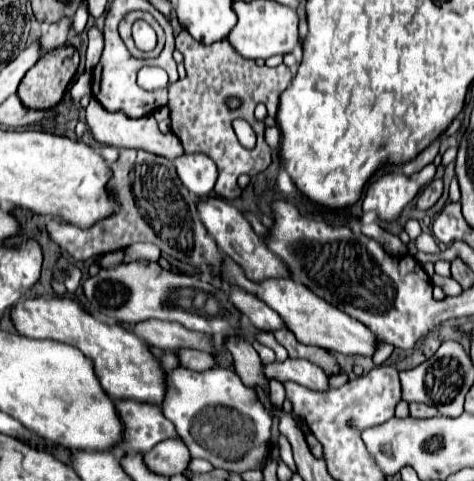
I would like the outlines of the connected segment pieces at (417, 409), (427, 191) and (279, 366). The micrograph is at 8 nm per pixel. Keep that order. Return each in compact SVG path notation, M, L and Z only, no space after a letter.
M411 403L409 409L411 409L411 415L413 415L413 417L435 417L435 415L437 415L435 407L423 405L423 403Z
M433 179L425 189L423 189L423 193L419 195L419 201L417 201L417 205L419 205L419 209L429 209L429 207L433 207L435 203L437 203L437 199L441 197L441 193L443 193L443 179Z
M287 359L283 363L271 363L265 367L267 379L279 379L279 381L295 381L299 385L305 385L315 391L329 391L329 375L317 367L315 363L307 359Z

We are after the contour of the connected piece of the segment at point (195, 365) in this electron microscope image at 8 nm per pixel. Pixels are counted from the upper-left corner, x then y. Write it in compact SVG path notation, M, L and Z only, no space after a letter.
M179 349L179 359L181 359L181 367L193 369L193 371L207 371L211 367L217 367L217 361L213 355L205 353L205 351L195 351L195 349Z

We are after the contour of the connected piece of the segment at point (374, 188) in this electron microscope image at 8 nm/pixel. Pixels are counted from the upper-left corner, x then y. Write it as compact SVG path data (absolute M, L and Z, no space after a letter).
M431 163L423 171L405 177L395 173L383 173L365 191L363 211L375 211L385 223L393 223L401 217L403 209L419 195L419 191L435 177L437 167Z

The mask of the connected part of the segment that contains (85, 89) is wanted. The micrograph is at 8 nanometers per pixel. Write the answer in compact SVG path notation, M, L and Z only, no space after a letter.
M89 73L79 75L79 79L73 83L73 87L69 91L69 97L71 97L71 101L79 101L85 93L91 93L91 75Z

